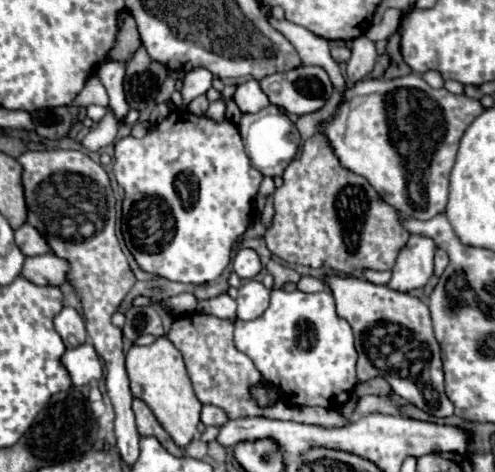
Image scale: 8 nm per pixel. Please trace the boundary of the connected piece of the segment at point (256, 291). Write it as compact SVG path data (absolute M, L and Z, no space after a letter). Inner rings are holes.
M250 280L238 290L238 318L240 320L254 320L264 314L266 306L270 304L270 290L258 282Z

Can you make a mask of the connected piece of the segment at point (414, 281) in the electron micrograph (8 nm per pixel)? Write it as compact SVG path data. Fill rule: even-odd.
M412 234L408 244L398 254L388 288L398 292L410 292L422 288L428 282L428 278L434 274L434 264L432 264L434 252L436 252L436 242L432 238Z

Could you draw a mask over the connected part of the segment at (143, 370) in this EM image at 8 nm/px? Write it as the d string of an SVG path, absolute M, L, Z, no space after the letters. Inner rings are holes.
M166 336L156 338L156 342L152 342L150 346L134 344L126 354L126 370L130 376L132 394L136 398L142 398L150 406L156 420L164 426L164 430L180 448L188 446L198 434L202 404L194 396L190 376L186 372L182 354L176 350L176 346Z

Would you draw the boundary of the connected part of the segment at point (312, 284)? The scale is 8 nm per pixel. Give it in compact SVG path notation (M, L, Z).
M302 276L300 282L298 282L298 290L306 292L306 294L312 294L312 292L322 292L322 290L326 290L326 286L324 286L322 280L318 280L318 278L314 278L314 276Z

